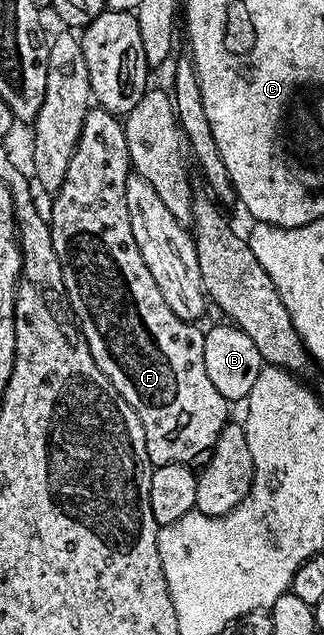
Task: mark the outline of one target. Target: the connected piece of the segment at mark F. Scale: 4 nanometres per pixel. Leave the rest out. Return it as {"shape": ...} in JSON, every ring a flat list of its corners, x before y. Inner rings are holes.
{"shape":[[102,108,88,110,85,124,81,128,81,136,77,140,77,148,69,160,69,168,65,168,65,181,59,190,54,191,52,197,55,199,51,202,51,214,49,213,51,247,53,252,57,252,57,259,60,261,60,270,64,276,65,292,68,294,71,313,74,314,79,333,88,342,89,352,92,354,97,368,101,368,101,372,105,372,105,376,111,381,115,391,129,403,133,412,137,412,137,416,141,420,141,428,145,432,147,459,155,466,164,466,170,462,191,464,194,463,194,458,202,459,215,447,217,436,229,421,229,415,227,415,229,403,221,396,221,392,217,392,217,388,213,388,213,380,209,380,209,372,205,372,204,331,198,330,200,328,198,325,173,316,173,308,169,308,169,304,165,304,165,296,161,296,161,288,157,288,157,280,153,280,153,272,149,272,149,268,145,268,145,260,137,248,137,240,133,240,133,228,129,224,129,208,125,200,125,184,127,177,132,172,133,167,127,147,127,137,123,131,123,122,108,110]]}

